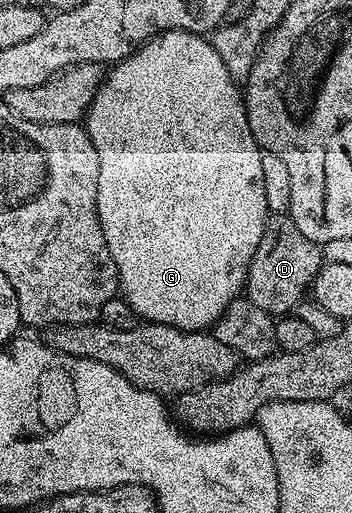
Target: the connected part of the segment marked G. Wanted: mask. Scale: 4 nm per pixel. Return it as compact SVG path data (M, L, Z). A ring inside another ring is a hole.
M162 32L131 52L126 59L111 65L104 83L96 91L94 102L88 107L86 131L100 159L98 218L102 222L106 246L110 246L110 254L120 275L119 291L123 298L141 321L174 326L183 332L211 329L226 306L241 295L254 250L258 250L258 242L262 242L262 230L270 215L266 190L262 187L262 149L250 130L241 85L230 78L230 70L226 70L226 62L218 58L218 50L214 50L211 39L194 32Z

